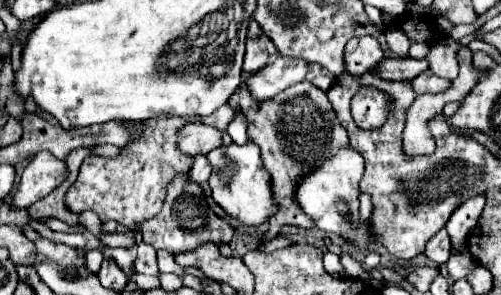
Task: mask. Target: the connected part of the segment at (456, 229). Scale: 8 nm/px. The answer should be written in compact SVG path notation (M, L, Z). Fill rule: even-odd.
M479 194L479 196L473 196L469 200L465 200L465 204L457 206L457 210L453 210L445 230L449 232L449 238L451 238L451 244L453 248L465 252L465 242L467 242L467 236L469 232L473 230L473 226L477 224L481 212L483 212L483 206L485 206L485 196Z

